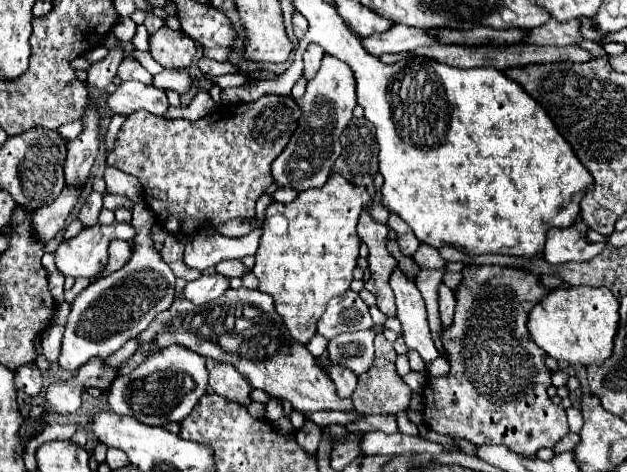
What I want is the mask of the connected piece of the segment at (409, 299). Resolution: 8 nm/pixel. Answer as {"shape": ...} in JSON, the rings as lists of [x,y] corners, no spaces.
{"shape":[[[395,269],[391,273],[389,285],[395,293],[395,305],[397,305],[397,319],[403,325],[405,341],[407,347],[413,347],[419,351],[425,363],[433,361],[439,351],[433,343],[429,323],[427,323],[427,311],[425,311],[425,301],[415,287],[413,279],[409,279],[403,271]]]}

